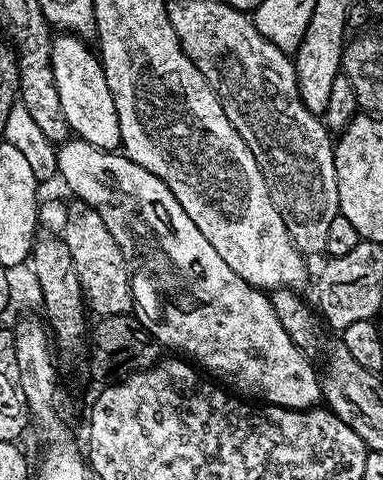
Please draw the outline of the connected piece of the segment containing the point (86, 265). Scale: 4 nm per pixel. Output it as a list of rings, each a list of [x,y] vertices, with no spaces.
[[[75,199],[67,206],[68,223],[62,231],[62,239],[73,255],[73,265],[83,284],[86,304],[95,311],[96,318],[131,313],[131,275],[129,262],[119,244],[109,235],[109,227],[101,223],[101,215],[91,205]]]

